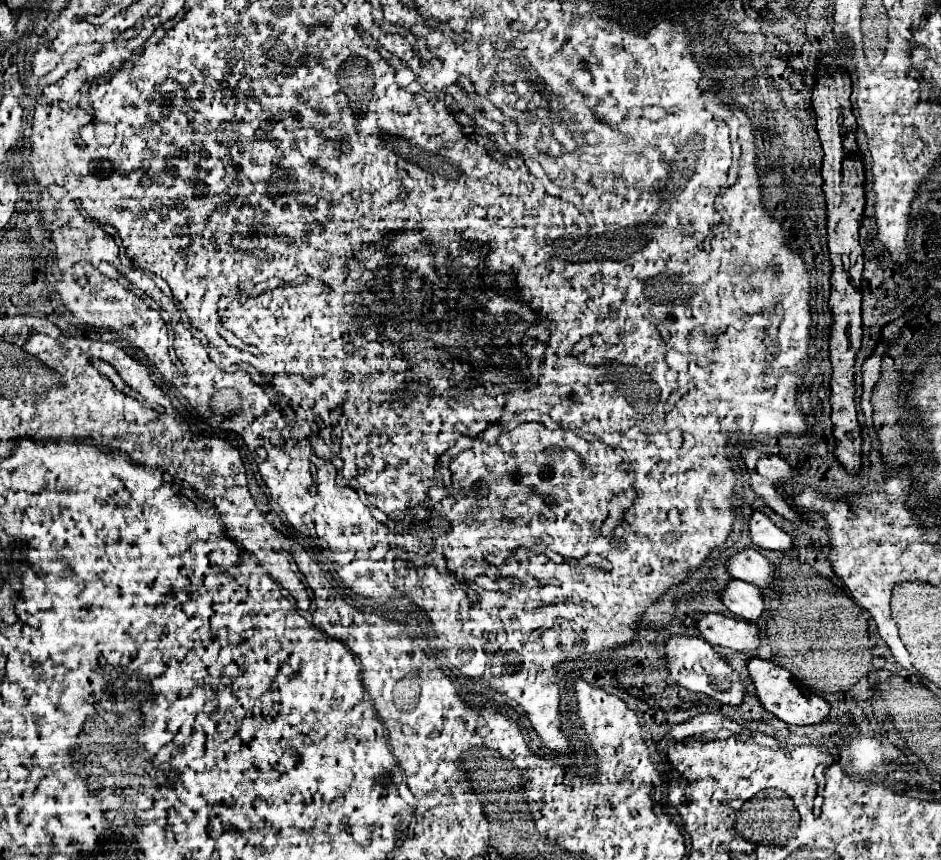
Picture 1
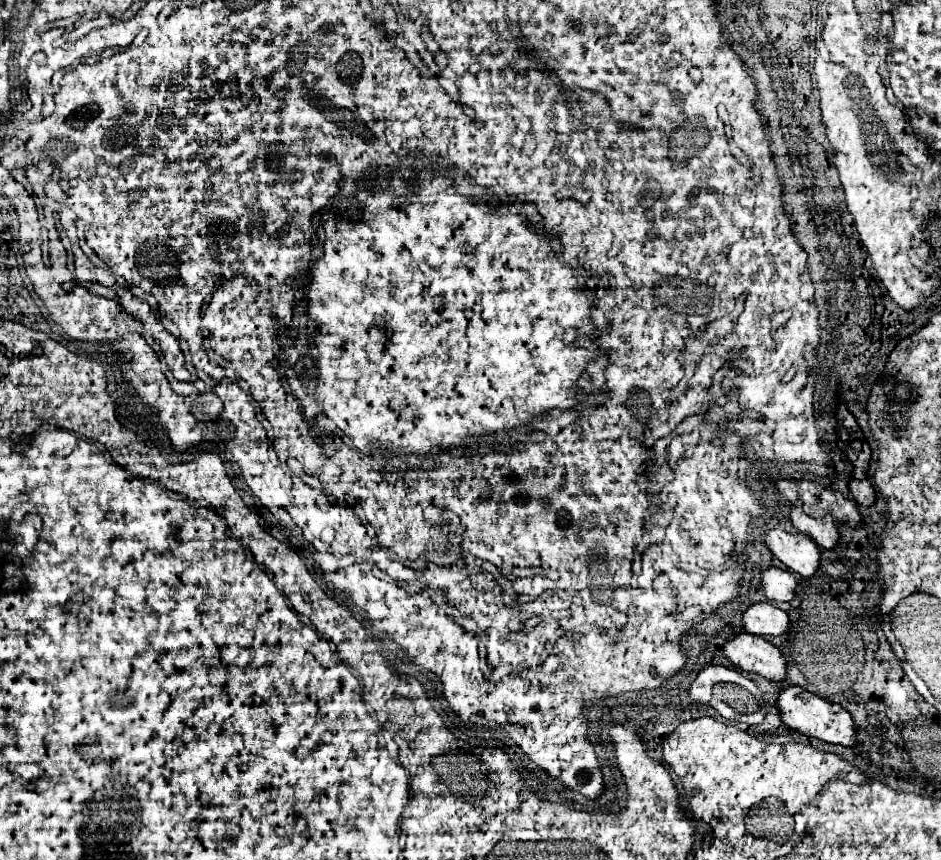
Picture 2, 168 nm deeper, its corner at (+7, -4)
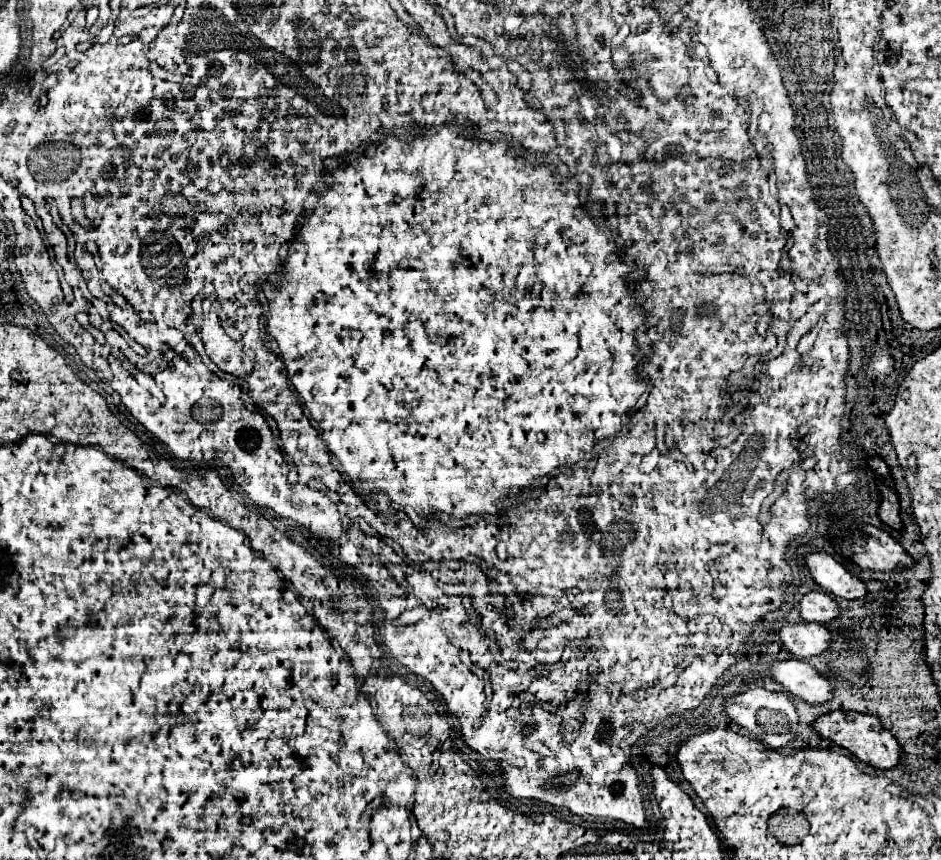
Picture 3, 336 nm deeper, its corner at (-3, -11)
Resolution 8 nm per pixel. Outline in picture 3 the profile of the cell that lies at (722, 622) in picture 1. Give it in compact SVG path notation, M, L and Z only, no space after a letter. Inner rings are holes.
M774 660L768 668L772 680L784 686L792 696L812 704L830 700L830 684L816 672L814 666L800 660Z

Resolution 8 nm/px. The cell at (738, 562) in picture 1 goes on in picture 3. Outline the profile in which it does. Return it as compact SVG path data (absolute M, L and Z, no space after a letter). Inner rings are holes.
M810 590L800 600L800 616L806 622L830 622L838 616L838 604L828 594Z

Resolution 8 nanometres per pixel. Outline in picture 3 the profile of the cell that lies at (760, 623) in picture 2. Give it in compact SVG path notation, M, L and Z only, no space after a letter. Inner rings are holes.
M800 622L800 624L786 624L776 632L782 644L796 656L796 658L810 658L816 656L830 646L830 632L826 626Z

